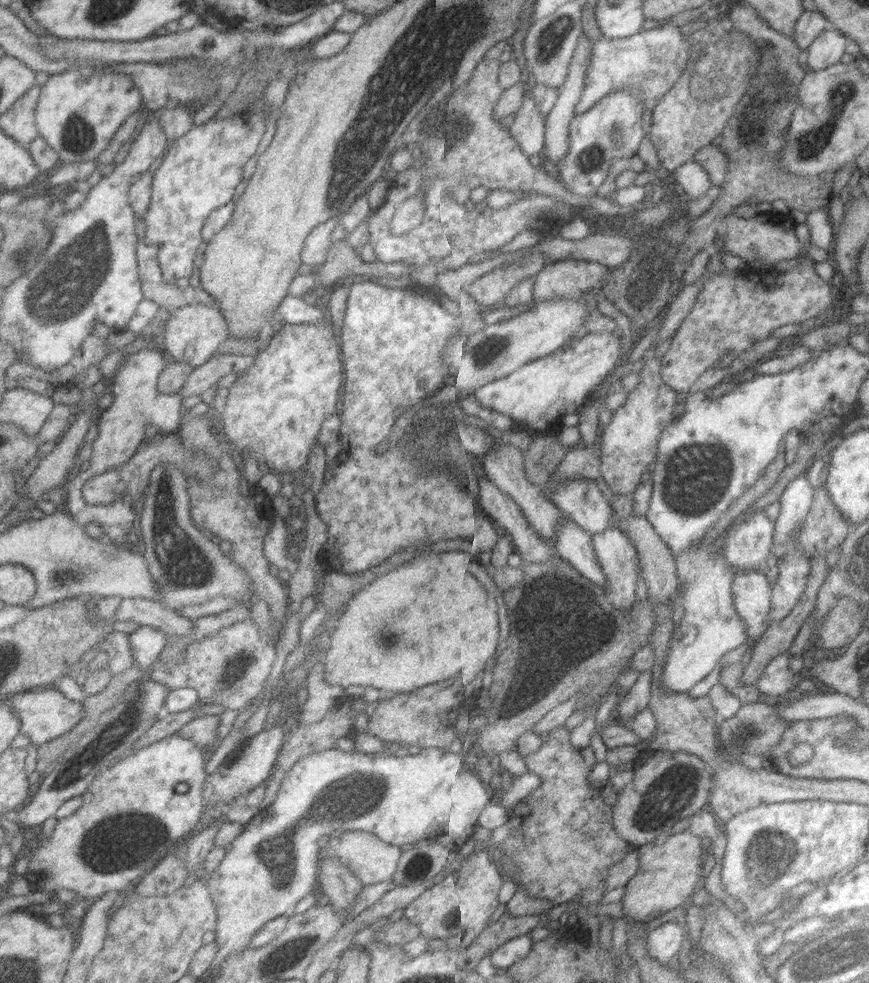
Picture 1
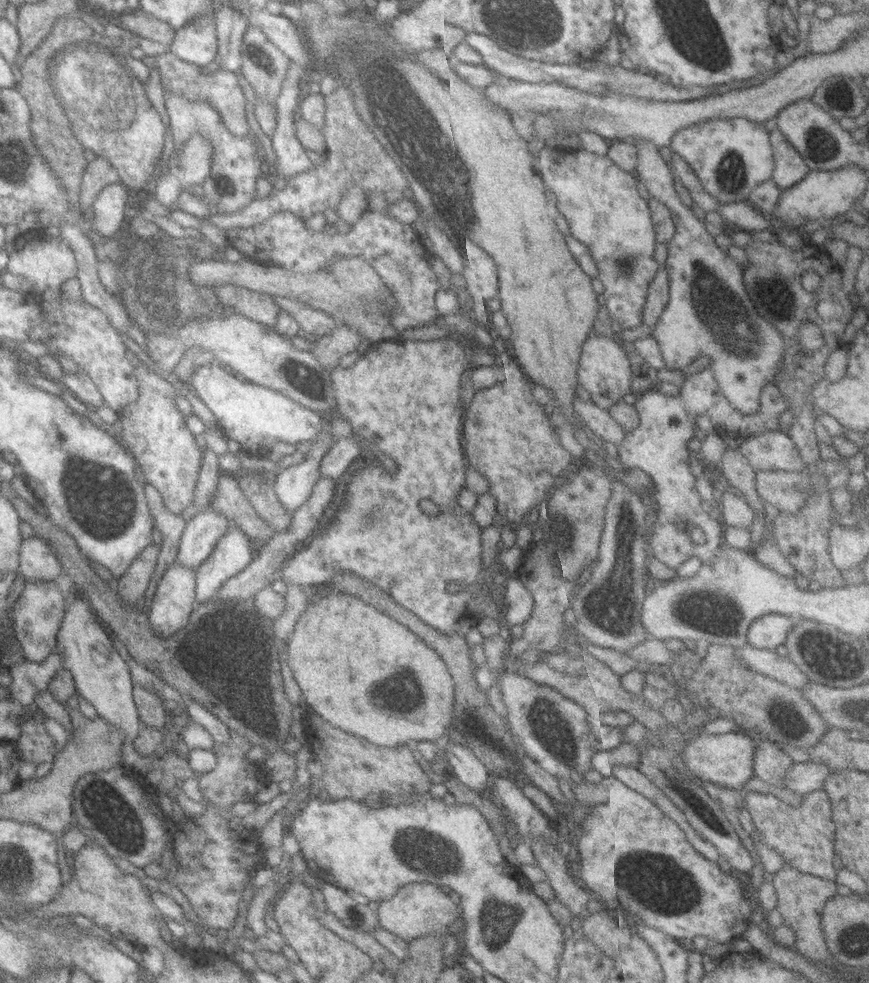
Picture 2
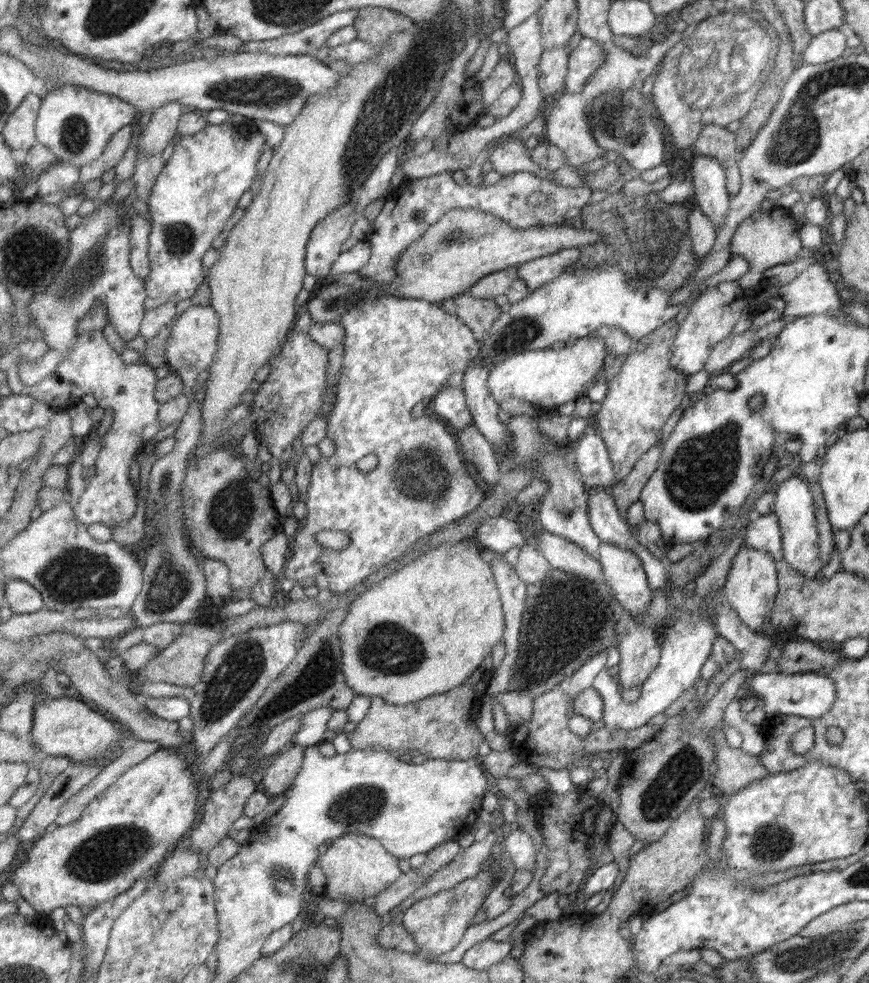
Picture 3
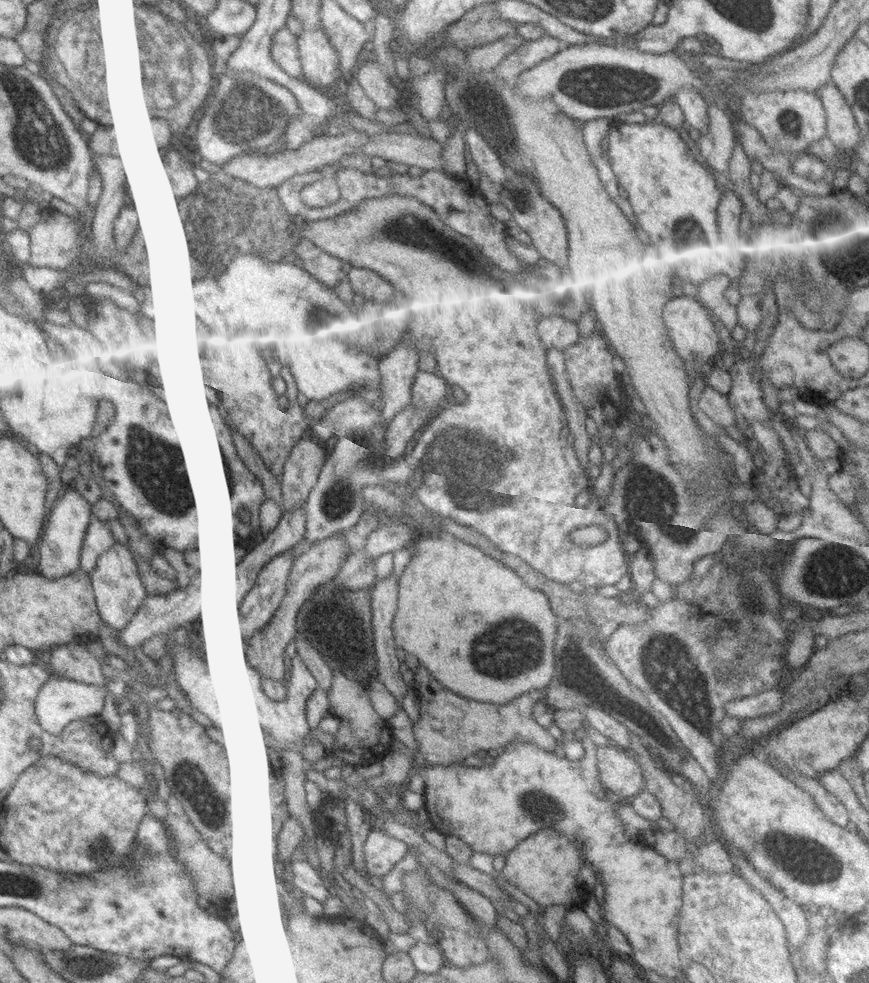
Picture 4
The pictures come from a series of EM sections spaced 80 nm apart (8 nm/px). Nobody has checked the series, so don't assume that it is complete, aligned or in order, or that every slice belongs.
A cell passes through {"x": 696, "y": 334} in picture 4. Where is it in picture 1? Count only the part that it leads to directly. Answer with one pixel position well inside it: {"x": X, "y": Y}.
{"x": 192, "y": 334}

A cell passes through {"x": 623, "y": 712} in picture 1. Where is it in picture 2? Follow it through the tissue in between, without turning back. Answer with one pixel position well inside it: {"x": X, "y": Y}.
{"x": 153, "y": 714}

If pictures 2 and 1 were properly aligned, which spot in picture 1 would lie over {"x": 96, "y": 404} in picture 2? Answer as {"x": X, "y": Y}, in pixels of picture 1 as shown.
{"x": 706, "y": 385}

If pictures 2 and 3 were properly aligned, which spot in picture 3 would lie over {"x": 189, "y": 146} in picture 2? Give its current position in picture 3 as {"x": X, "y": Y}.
{"x": 625, "y": 113}

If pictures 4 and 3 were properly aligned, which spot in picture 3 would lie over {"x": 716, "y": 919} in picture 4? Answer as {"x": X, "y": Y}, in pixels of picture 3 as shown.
{"x": 182, "y": 918}

